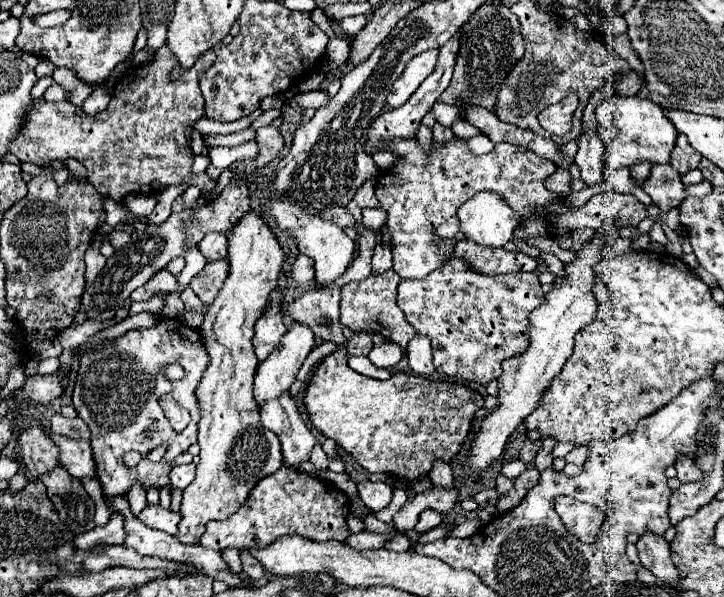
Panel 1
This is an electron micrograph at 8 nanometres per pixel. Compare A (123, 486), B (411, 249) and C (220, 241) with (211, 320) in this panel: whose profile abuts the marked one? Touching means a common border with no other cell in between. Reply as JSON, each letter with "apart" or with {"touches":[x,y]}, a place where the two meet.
{"A":{"touches":[199,381]},"B":"apart","C":{"touches":[227,247]}}

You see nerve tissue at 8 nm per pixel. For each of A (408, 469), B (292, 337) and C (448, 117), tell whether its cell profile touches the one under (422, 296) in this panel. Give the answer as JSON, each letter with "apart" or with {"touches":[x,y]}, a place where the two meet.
{"A":{"touches":[461,382]},"B":"apart","C":"apart"}

